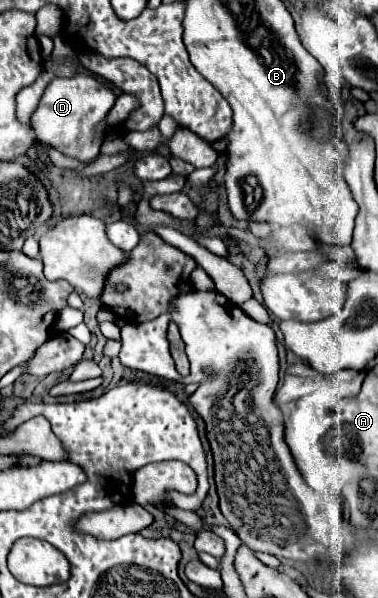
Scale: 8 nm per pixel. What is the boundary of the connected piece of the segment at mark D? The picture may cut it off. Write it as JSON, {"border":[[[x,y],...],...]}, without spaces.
{"border":[[[77,73],[71,79],[57,77],[47,85],[47,89],[39,101],[39,107],[33,113],[31,127],[37,133],[37,139],[41,143],[55,147],[63,155],[77,159],[81,163],[81,167],[85,167],[87,163],[95,161],[101,153],[103,133],[97,131],[97,127],[105,121],[115,99],[117,97],[115,97],[113,89],[89,73],[87,75]]]}

